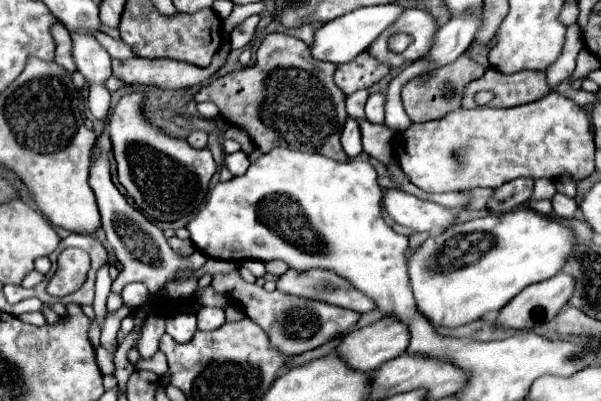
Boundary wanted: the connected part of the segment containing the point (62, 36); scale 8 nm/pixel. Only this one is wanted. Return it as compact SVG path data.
M56 24L52 28L52 34L54 34L54 40L56 40L56 64L60 64L62 68L66 68L68 72L74 72L76 66L74 66L74 60L72 60L72 38L68 34L68 30L60 24Z

